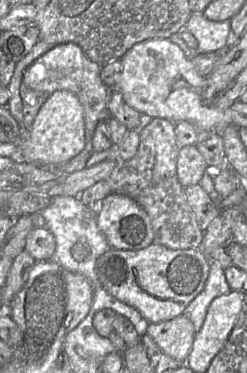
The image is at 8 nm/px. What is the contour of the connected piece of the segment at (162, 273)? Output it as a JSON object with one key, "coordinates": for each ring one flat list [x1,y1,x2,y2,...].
{"coordinates":[[152,243,139,250,110,248,96,261,100,284,112,296,135,308,149,323,159,323,183,314,188,304,203,290,208,278,211,259,199,248,174,250]]}

